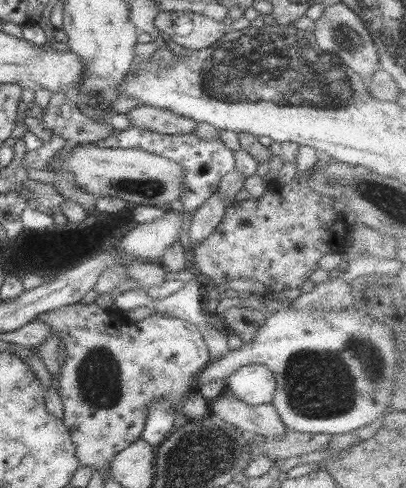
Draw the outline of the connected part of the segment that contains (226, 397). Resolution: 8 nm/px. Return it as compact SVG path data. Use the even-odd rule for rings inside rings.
M227 390L209 401L209 412L213 416L221 417L226 424L237 428L243 434L281 439L287 432L270 403L247 405L234 398Z

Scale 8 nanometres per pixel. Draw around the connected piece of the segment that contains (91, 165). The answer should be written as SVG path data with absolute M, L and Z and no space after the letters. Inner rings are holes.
M77 144L67 152L56 152L47 163L45 172L48 171L71 173L75 185L89 194L155 207L177 200L181 194L181 181L184 180L182 167L163 156L134 148L97 148L94 144Z

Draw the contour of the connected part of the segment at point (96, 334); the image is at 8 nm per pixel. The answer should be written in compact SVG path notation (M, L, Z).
M75 303L41 312L33 319L36 318L49 326L50 336L58 336L59 343L56 345L61 346L65 354L65 364L59 368L59 389L56 391L63 405L62 422L75 446L79 466L89 466L91 472L99 469L107 471L110 469L107 465L119 450L140 440L146 407L161 398L167 405L178 407L195 378L211 361L197 325L163 314L149 315L133 324L113 320L105 309L94 303Z

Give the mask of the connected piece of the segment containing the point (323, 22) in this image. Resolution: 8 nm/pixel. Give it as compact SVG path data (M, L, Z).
M340 3L324 7L320 18L314 23L312 34L319 48L337 54L341 62L363 79L369 78L373 67L377 67L377 50L368 31L363 27L358 16Z

